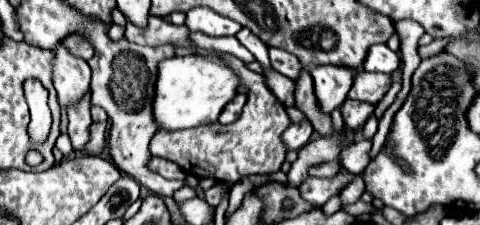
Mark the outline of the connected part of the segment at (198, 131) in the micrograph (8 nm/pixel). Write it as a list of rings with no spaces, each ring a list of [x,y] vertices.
[[[232,56],[232,68],[240,72],[244,86],[250,88],[248,102],[240,114],[240,118],[232,124],[206,124],[204,128],[188,128],[188,130],[160,130],[150,144],[152,156],[160,156],[176,162],[186,174],[194,174],[196,178],[214,178],[220,182],[236,184],[240,178],[250,174],[270,174],[278,172],[284,156],[288,152],[282,142],[282,132],[292,124],[284,104],[276,98],[276,94],[268,88],[266,78],[246,68],[238,58]]]

